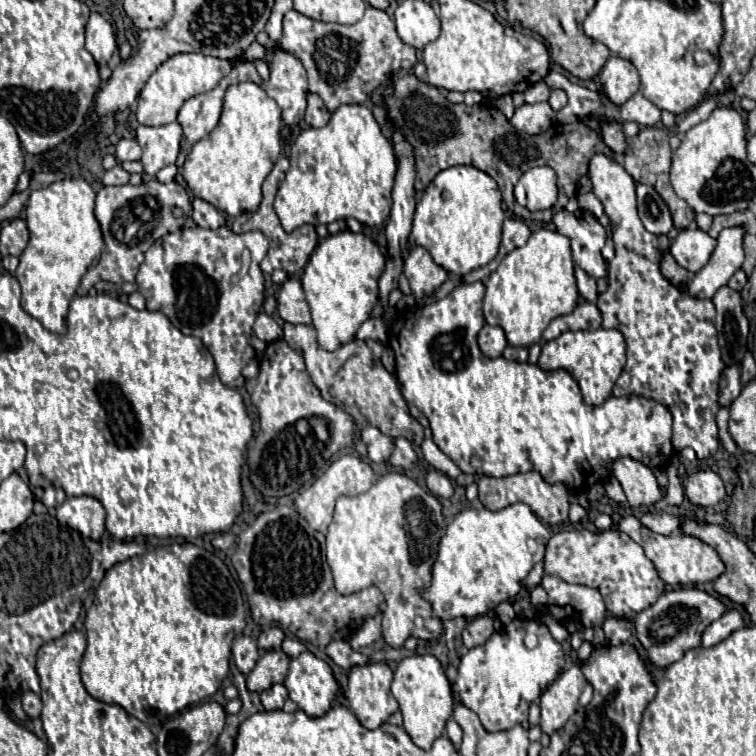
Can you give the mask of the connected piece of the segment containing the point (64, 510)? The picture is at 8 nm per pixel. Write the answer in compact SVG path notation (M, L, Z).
M93 496L67 498L57 508L55 516L61 524L71 526L81 536L91 540L99 540L101 534L105 532L105 508Z

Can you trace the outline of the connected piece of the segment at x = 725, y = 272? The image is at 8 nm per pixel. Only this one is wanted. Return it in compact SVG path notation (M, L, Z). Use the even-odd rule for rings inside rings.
M731 226L723 228L717 236L717 248L711 254L711 260L705 268L701 268L693 282L687 286L691 296L699 298L713 298L713 294L729 282L735 270L743 264L743 234L745 226Z

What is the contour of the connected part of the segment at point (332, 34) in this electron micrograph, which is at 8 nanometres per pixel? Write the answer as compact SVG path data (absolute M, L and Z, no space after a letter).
M367 8L365 16L355 24L319 22L289 10L283 18L279 48L301 60L307 70L309 92L319 94L329 112L335 112L341 104L363 104L389 74L399 68L409 70L417 62L415 50L399 40L395 22L375 8Z

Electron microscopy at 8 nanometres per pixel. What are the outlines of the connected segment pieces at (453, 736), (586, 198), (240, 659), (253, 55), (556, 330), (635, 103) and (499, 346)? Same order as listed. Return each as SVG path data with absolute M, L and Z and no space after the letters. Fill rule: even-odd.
M451 718L451 720L447 722L447 738L453 742L455 748L459 748L459 744L461 744L461 736L463 736L463 730L461 730L459 724L455 724L455 720Z
M593 192L579 194L579 196L577 196L577 200L579 200L579 206L581 206L583 210L593 212L597 218L603 214L603 206L601 206L601 202L595 198L595 194L593 194Z
M249 636L235 638L235 642L233 642L233 658L235 658L237 668L243 674L249 674L255 668L257 660L259 660L257 640L255 638L249 638Z
M253 42L253 44L243 52L243 58L245 58L247 62L265 60L265 56L267 56L267 48L265 48L265 46L261 46L259 42Z
M579 302L571 314L559 316L547 326L547 330L543 332L543 342L549 342L561 336L567 330L577 332L577 330L597 330L597 328L601 328L599 308L591 302Z
M641 92L631 96L621 106L621 122L637 122L639 126L655 126L661 120L661 110L651 104Z
M485 324L479 332L479 348L489 358L499 358L507 346L505 332L499 326Z

